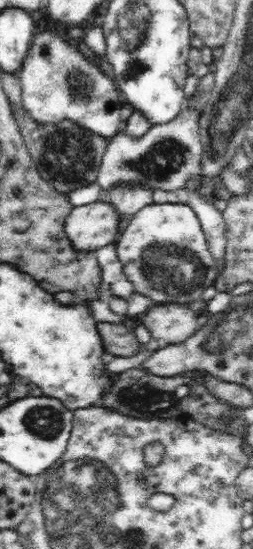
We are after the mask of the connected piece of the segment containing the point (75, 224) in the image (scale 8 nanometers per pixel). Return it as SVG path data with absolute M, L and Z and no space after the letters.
M99 200L73 207L63 224L63 233L75 251L97 251L117 240L121 221L120 212L110 202Z

